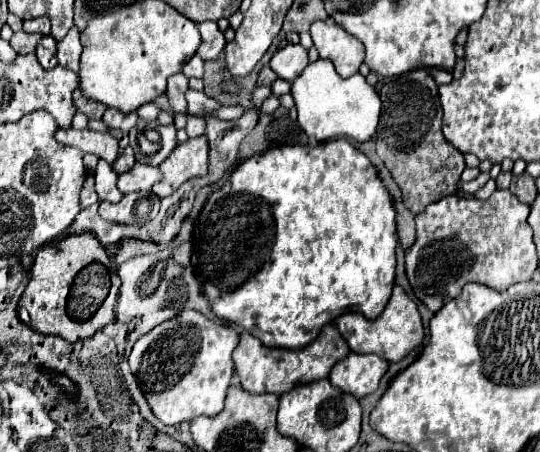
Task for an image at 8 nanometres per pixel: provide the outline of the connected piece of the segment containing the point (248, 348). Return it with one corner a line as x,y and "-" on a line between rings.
333,323
325,325
311,345
305,345
303,349
275,349
275,347
265,347
261,345
259,339
249,335
247,331
241,333
239,345
233,351
233,361
235,361
235,371
241,379
241,387
249,393
261,395
261,393
275,393
283,395
291,391
297,385
305,385
317,379
325,379
335,365
335,361
341,361
349,353
347,341
343,341
343,335
339,329
335,329

